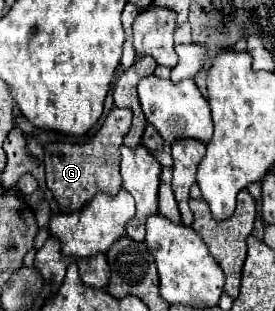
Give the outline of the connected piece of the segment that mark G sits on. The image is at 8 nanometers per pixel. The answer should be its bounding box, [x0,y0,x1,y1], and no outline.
[44,108,132,214]

